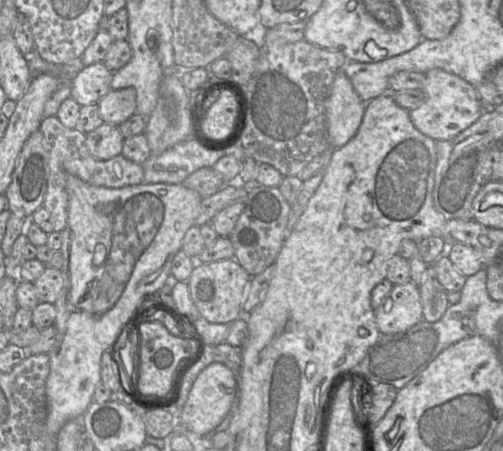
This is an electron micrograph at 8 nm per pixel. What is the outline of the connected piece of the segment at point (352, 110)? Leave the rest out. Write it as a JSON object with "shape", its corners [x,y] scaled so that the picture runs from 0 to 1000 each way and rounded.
{"shape":[[[680,155],[666,173],[648,222],[646,259],[654,324],[674,328],[694,315],[720,271],[726,226]]]}

